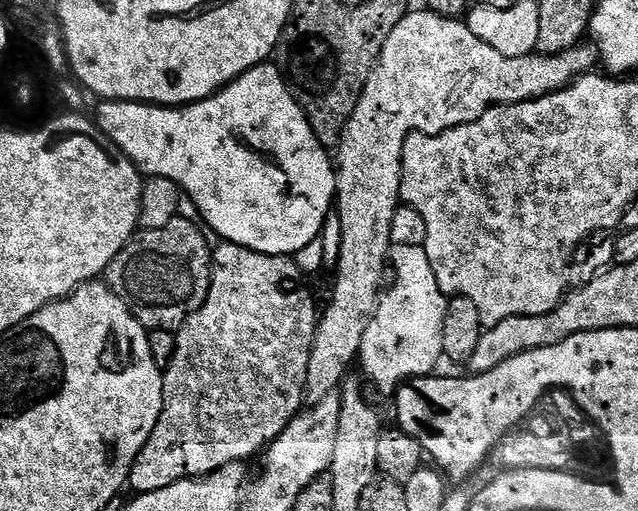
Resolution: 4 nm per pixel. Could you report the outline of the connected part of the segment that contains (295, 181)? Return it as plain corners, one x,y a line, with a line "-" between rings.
265,62
254,66
246,74
242,74
237,80
226,85
220,92
214,93
213,96
207,96
196,104
157,106
154,104
141,104
131,100
100,100
97,105
94,122
98,126
98,130
102,130
102,134
106,134
106,138
110,138
110,142
114,142
116,151
121,152
127,160
132,161
145,177
161,176
162,178
168,178
170,182
176,183
181,193
187,199
189,196
192,199
193,206
200,211
201,218
199,217
199,219
205,225
208,223
220,235
219,239
221,241
237,244
262,254
292,258
304,246
318,240
323,230
323,224
334,208
336,165
329,149
324,148
322,142
318,142
318,138
314,134
302,106
298,106
298,102
292,97
292,92
288,89
288,83
284,81
284,76
275,63

